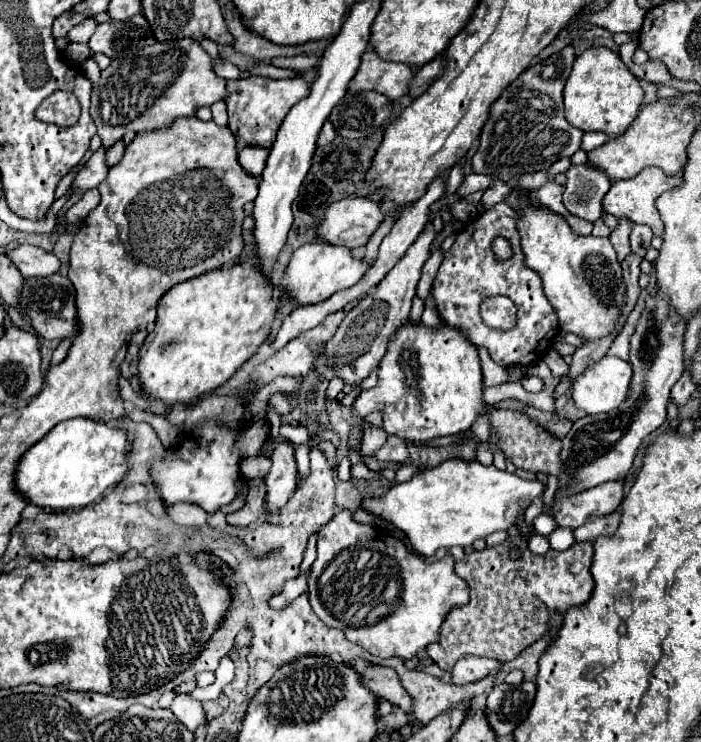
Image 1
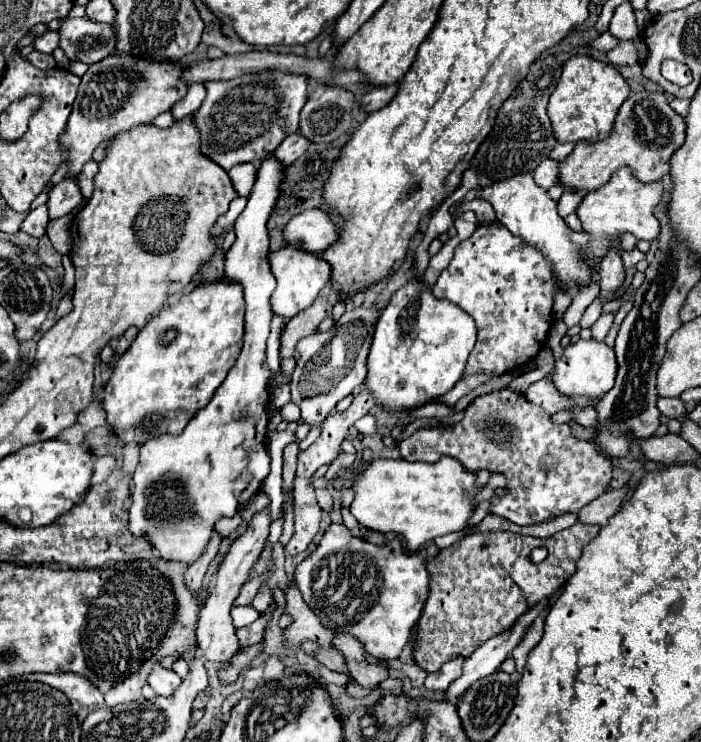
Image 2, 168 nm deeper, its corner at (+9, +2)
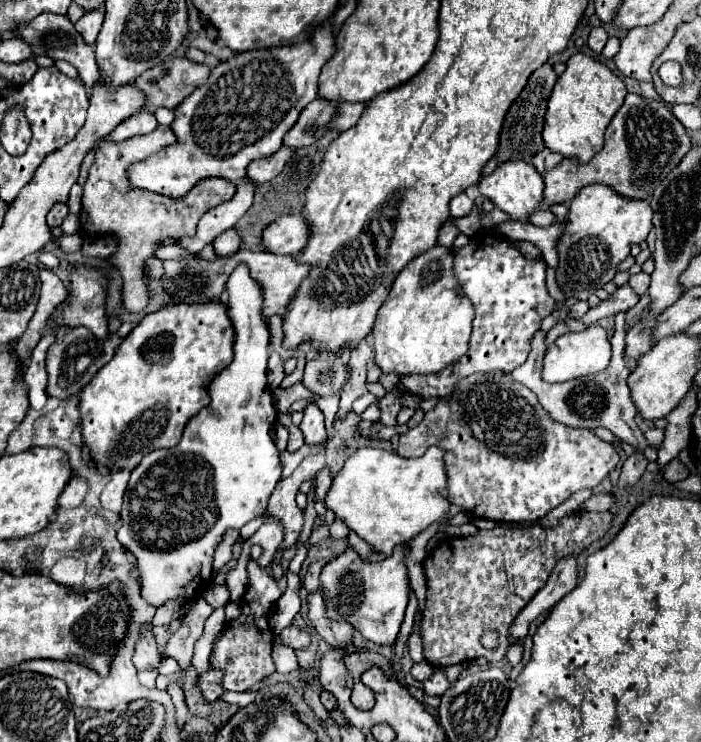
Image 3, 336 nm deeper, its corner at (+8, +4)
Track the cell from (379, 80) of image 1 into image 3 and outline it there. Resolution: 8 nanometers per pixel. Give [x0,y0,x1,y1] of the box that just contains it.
[135,58,213,112]

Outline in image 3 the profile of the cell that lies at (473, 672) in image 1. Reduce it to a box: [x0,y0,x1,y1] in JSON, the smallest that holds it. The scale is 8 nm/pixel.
[423,668,451,696]

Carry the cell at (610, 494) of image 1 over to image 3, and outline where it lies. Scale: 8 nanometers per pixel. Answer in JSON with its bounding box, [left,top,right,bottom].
[397,372,619,522]

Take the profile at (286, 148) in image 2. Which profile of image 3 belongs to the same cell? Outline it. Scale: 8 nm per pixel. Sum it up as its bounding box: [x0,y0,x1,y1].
[247,146,295,184]

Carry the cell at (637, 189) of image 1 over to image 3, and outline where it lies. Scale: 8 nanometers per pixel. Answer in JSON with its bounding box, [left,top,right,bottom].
[557,184,653,300]

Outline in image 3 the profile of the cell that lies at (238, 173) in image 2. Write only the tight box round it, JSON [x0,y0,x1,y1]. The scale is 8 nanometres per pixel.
[179,178,255,252]

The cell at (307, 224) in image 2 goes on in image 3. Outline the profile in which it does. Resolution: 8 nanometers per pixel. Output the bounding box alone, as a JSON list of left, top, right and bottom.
[263,214,311,254]

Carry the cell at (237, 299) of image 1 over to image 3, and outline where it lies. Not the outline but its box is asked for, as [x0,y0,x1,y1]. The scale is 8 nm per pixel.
[79,300,235,472]

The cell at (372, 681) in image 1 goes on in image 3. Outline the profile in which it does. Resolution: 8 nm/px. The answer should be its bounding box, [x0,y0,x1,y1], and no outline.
[279,626,311,650]

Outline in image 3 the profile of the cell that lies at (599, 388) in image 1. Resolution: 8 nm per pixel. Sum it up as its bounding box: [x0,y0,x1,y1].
[543,326,611,382]

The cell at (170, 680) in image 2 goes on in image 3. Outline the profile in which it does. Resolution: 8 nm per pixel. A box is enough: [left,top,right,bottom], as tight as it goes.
[133,630,163,672]

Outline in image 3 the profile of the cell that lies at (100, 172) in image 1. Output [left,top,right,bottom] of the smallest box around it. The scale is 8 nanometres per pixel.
[47,202,69,228]

